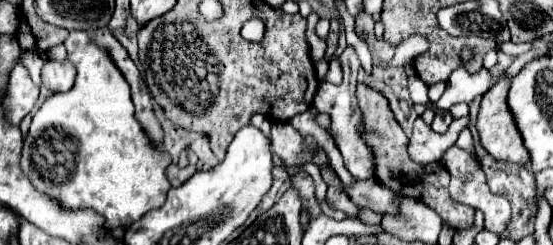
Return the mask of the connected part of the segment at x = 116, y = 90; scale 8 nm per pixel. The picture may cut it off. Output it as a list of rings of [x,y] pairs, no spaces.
[[[71,31],[65,39],[65,47],[69,61],[77,67],[75,85],[67,93],[53,93],[33,115],[29,133],[23,137],[21,169],[29,175],[37,191],[49,195],[61,207],[93,209],[105,219],[105,229],[127,227],[141,219],[147,211],[165,203],[171,187],[167,179],[171,155],[165,149],[159,149],[159,145],[145,135],[141,123],[137,123],[129,83],[115,63],[111,63],[109,55],[93,45],[85,31]]]

